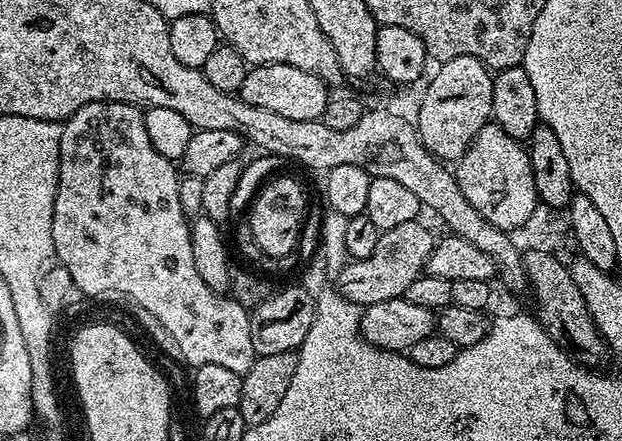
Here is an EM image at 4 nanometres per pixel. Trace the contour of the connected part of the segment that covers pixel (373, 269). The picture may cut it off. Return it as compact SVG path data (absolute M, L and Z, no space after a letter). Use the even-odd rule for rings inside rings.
M418 220L399 223L399 227L384 230L377 238L371 259L350 260L336 274L336 292L346 297L354 307L405 296L407 287L411 287L411 283L415 283L415 279L425 272L425 264L435 244L435 237L432 236L434 234L423 228Z

